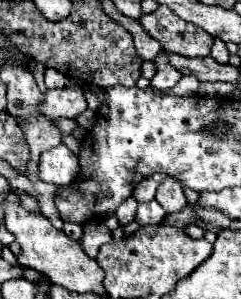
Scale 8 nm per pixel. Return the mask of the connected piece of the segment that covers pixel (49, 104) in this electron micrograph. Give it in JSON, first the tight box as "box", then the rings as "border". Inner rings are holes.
{"box":[40,87,86,119],"border":[[[64,87],[64,89],[48,89],[44,93],[44,101],[40,101],[40,113],[54,117],[70,117],[74,119],[86,109],[86,99],[80,87]]]}

